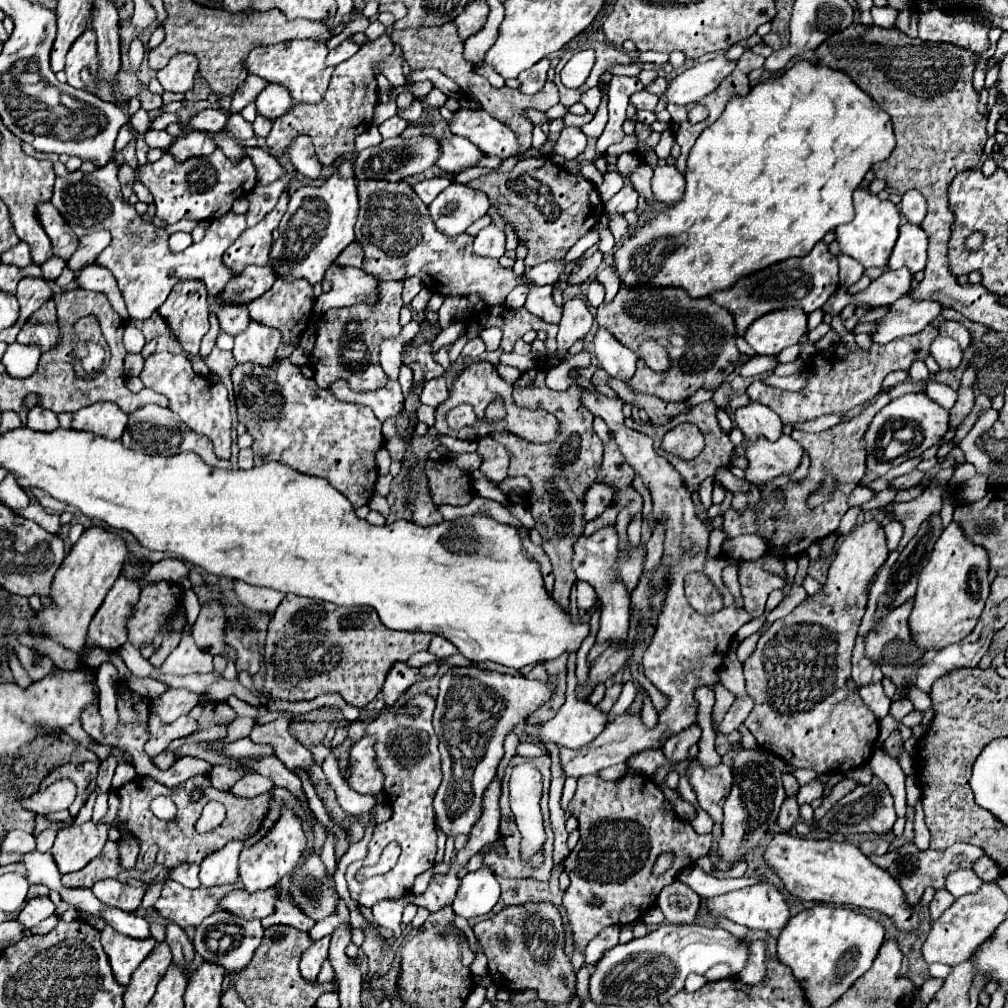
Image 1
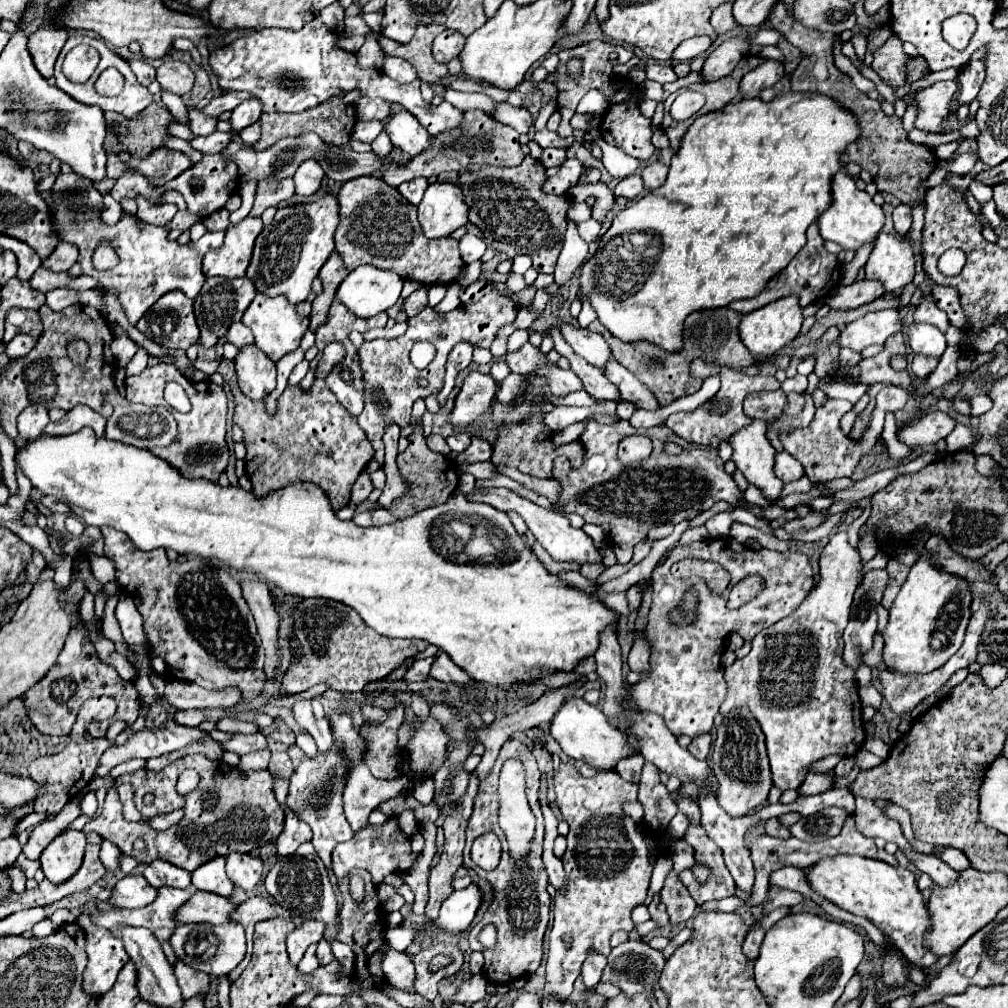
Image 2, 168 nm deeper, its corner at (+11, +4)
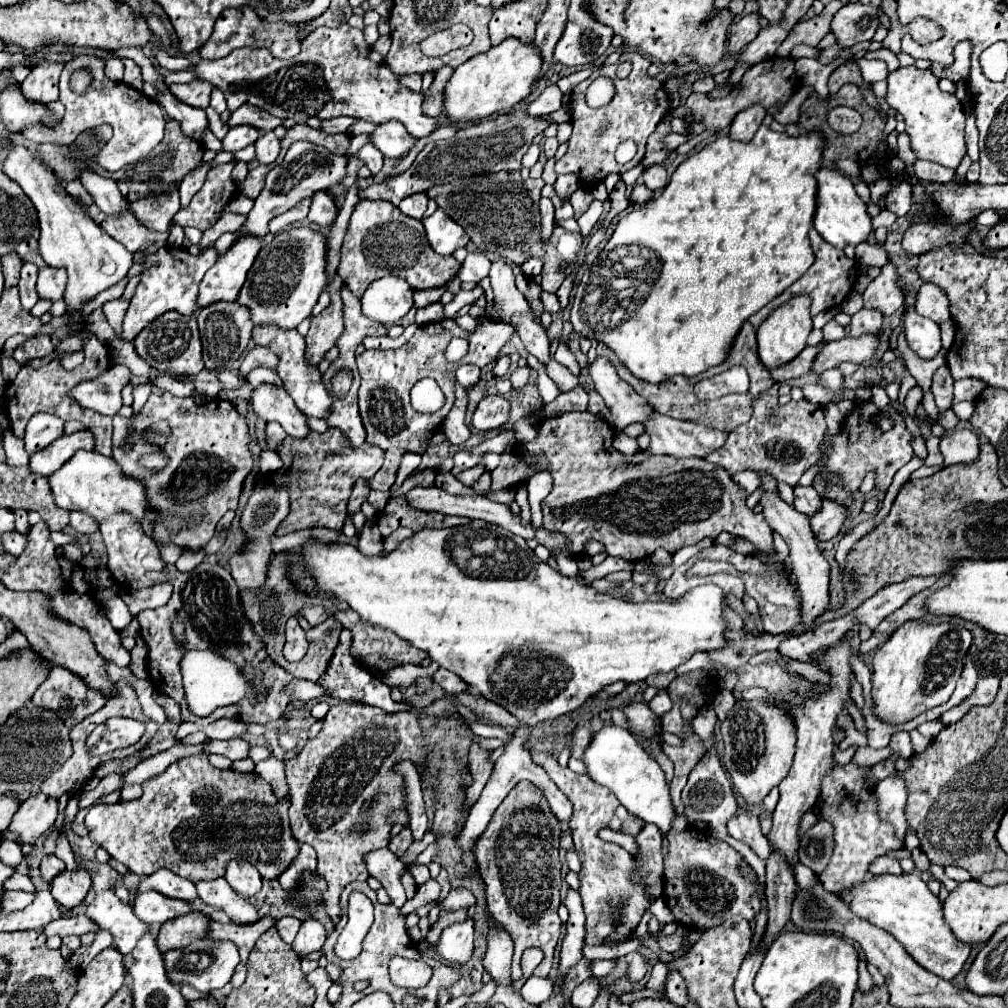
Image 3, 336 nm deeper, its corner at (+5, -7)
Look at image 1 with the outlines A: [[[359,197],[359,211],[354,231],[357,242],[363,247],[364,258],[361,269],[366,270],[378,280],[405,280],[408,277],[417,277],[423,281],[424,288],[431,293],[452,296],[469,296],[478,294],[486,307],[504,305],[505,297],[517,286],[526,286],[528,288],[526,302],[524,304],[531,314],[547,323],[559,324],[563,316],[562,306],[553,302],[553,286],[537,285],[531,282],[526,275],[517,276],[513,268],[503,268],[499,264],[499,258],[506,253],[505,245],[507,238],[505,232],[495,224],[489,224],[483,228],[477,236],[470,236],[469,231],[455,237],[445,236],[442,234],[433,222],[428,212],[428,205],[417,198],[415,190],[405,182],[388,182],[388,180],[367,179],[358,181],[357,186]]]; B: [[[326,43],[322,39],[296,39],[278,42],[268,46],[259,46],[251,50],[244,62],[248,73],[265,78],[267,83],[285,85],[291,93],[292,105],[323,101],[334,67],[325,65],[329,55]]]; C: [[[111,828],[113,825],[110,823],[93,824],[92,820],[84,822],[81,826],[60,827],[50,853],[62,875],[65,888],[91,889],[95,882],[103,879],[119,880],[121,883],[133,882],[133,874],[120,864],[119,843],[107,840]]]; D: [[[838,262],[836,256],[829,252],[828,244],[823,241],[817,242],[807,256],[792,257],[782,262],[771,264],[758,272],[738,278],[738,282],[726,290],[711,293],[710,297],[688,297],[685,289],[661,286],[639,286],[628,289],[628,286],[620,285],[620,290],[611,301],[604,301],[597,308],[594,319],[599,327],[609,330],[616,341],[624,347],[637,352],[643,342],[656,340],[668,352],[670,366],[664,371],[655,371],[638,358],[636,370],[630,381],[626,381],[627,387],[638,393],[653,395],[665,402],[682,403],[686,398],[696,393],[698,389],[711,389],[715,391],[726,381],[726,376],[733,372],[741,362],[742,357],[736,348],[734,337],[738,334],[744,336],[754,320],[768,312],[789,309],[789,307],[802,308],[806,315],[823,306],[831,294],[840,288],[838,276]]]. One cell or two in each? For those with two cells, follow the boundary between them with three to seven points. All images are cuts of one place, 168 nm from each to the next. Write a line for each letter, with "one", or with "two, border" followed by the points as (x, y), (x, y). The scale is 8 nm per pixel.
A: two, border (474, 237), (473, 249), (477, 253), (497, 259)
B: one
C: two, border (107, 840), (98, 855), (93, 857), (81, 869), (76, 869), (62, 875)
D: two, border (710, 296), (732, 316), (737, 333)

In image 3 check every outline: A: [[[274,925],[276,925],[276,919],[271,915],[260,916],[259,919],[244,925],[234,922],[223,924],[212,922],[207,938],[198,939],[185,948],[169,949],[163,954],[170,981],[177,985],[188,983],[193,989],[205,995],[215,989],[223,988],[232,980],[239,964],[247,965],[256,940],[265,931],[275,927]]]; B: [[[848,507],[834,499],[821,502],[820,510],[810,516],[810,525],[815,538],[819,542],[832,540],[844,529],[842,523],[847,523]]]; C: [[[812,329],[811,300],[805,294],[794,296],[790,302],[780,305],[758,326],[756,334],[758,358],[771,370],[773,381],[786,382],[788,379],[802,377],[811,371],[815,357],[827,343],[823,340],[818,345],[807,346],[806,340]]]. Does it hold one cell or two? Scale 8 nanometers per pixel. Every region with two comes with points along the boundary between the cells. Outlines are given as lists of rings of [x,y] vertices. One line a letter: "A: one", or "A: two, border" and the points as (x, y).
A: two, border (207, 938), (218, 941), (223, 939), (231, 940), (239, 952), (241, 963)
B: one
C: two, border (806, 345), (794, 358), (770, 369)

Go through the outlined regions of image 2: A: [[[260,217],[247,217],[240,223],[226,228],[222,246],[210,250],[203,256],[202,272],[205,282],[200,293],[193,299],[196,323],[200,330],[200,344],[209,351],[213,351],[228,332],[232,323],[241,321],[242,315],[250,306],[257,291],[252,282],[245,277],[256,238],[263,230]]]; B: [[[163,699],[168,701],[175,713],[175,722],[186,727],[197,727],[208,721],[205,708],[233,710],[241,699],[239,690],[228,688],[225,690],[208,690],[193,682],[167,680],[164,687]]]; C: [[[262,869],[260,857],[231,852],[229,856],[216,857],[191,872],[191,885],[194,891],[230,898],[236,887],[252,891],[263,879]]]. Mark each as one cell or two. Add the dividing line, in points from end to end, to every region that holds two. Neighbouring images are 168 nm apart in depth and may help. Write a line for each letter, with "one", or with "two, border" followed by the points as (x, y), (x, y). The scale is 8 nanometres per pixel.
A: two, border (244, 277), (210, 276), (205, 279)
B: two, border (202, 709), (191, 708), (175, 711)
C: two, border (225, 857), (224, 871), (235, 887)

